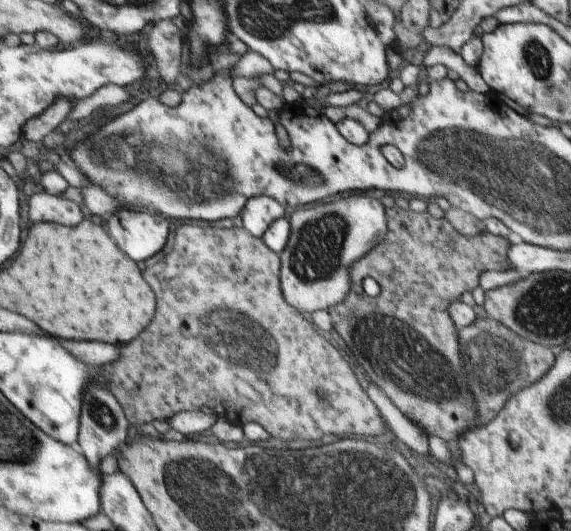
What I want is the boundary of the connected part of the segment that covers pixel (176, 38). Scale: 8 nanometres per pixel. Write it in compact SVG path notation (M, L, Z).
M160 20L152 26L148 34L148 44L156 59L162 78L172 84L178 76L180 64L182 64L182 48L184 48L185 38L176 28L172 20Z

